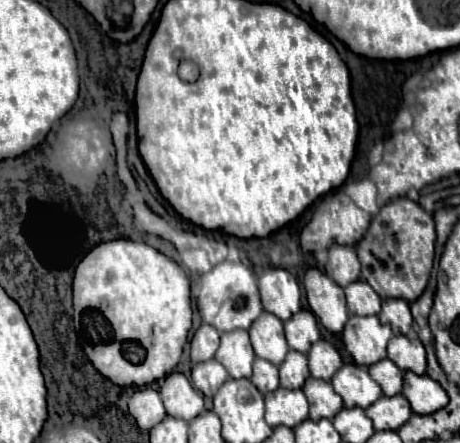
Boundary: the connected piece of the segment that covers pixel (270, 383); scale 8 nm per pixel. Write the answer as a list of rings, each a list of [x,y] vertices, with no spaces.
[[[256,359],[254,361],[254,373],[250,377],[250,381],[258,387],[258,391],[262,395],[272,393],[274,389],[280,387],[280,379],[278,379],[278,367],[264,361],[264,359]]]

